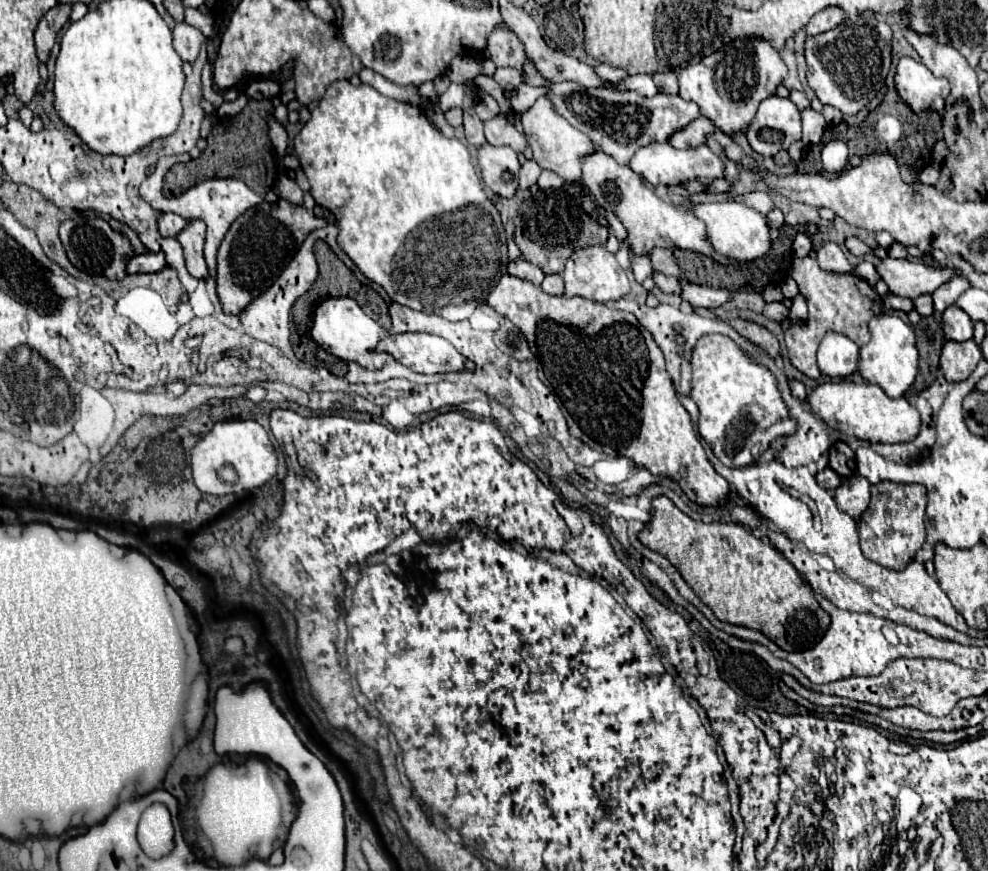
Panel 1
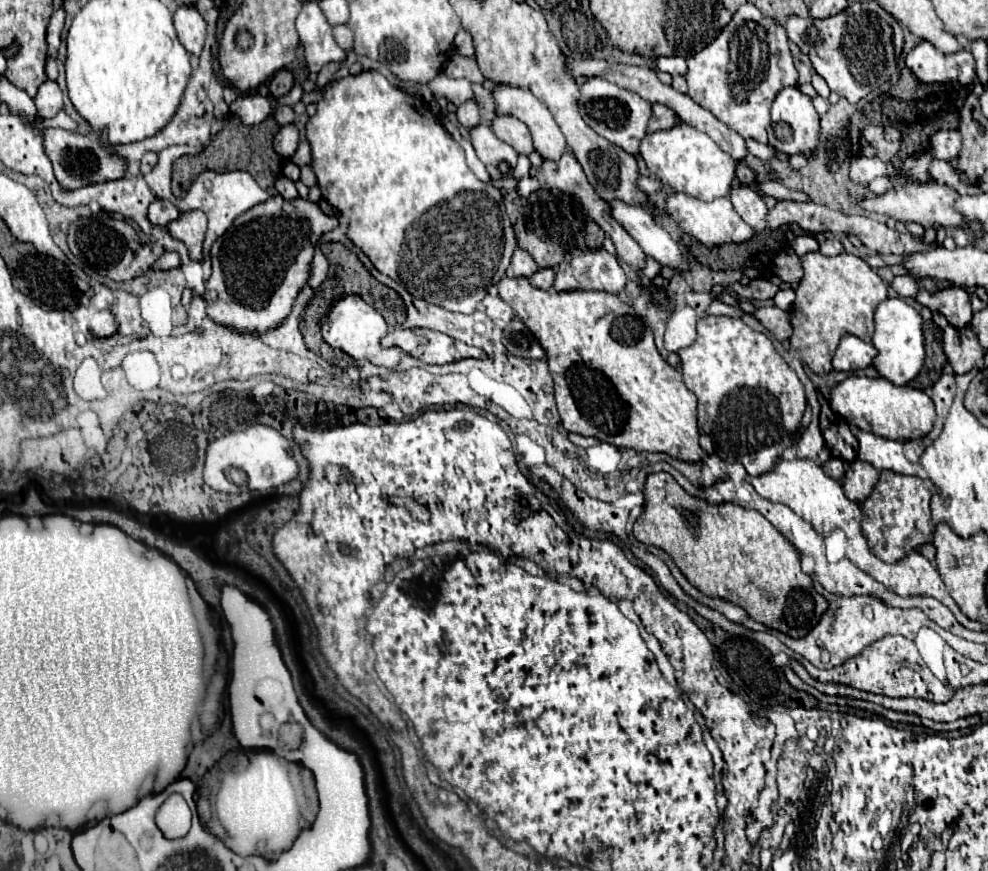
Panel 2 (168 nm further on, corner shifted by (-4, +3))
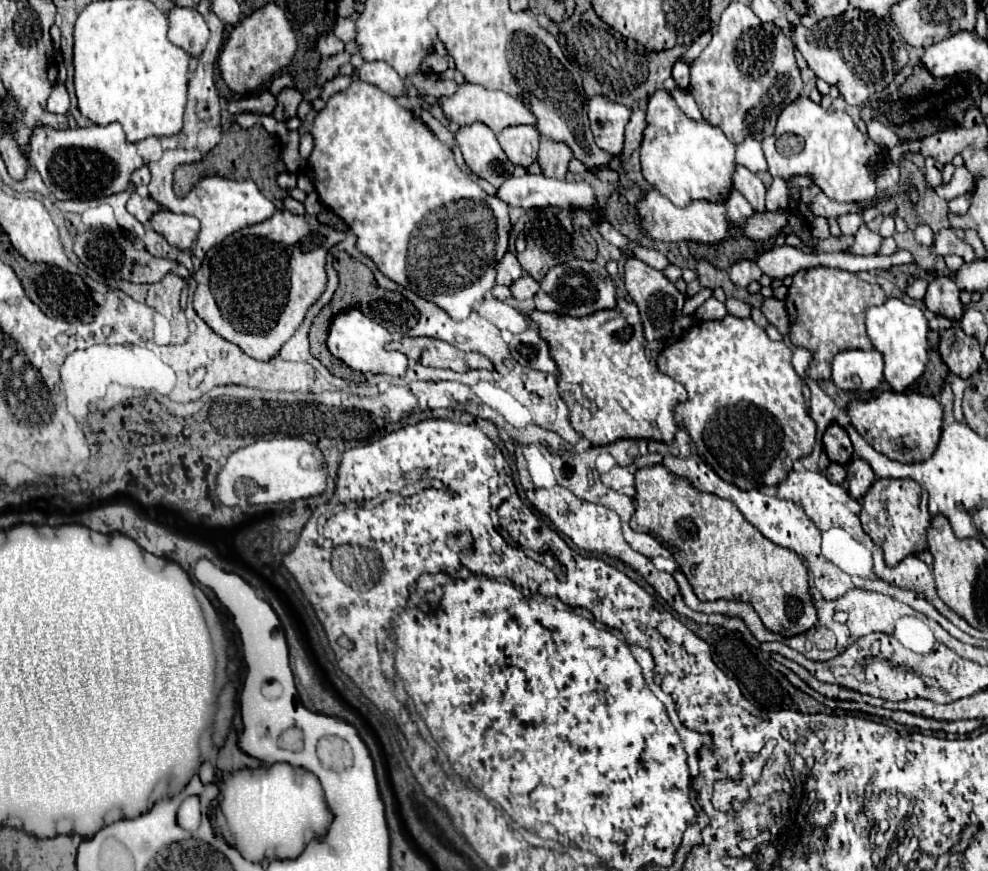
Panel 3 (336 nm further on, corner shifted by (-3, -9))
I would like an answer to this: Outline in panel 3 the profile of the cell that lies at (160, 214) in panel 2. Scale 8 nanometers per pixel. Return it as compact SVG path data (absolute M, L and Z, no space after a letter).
M134 194L134 196L130 198L130 202L128 202L126 208L128 208L128 212L130 212L132 216L136 216L142 224L148 224L150 218L152 218L152 214L160 212L160 204L158 204L158 202L154 202L152 198L140 198L138 194Z

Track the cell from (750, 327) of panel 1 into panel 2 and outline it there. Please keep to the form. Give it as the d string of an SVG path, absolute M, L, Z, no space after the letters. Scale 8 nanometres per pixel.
M769 306L769 308L759 308L755 312L755 318L779 340L787 340L791 336L791 322L789 322L789 312L781 310L777 306Z

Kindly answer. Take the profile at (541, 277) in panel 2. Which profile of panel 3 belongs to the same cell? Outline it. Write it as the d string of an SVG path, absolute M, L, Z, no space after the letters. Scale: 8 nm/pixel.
M524 276L524 278L516 280L510 286L510 290L512 290L512 296L516 300L526 300L526 298L534 298L536 296L536 292L540 290L540 284L532 276Z

